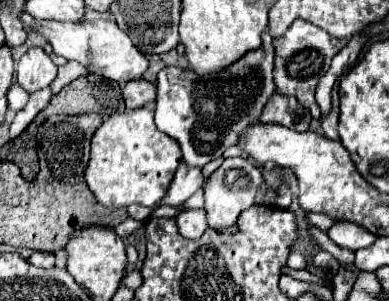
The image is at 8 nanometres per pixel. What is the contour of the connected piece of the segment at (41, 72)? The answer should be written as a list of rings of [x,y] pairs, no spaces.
[[[32,47],[20,57],[18,67],[16,67],[16,81],[28,93],[50,85],[54,77],[56,77],[56,65],[44,53],[42,47]]]

